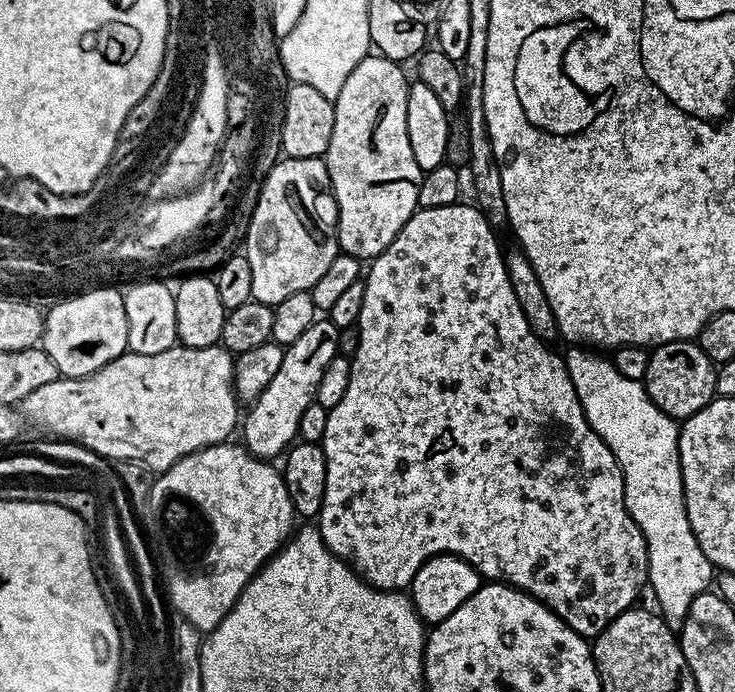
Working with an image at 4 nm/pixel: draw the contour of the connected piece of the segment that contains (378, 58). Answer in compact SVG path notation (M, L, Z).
M369 54L365 56L358 66L346 78L346 86L342 86L342 94L338 94L335 100L336 113L334 114L334 134L330 134L330 146L326 153L326 163L330 174L330 189L332 196L336 200L336 237L340 240L340 250L345 256L354 256L361 262L371 261L377 256L381 256L394 242L394 238L402 230L402 226L410 219L412 213L418 208L418 190L420 189L421 170L418 162L414 162L414 150L410 150L410 134L406 134L406 102L408 101L409 77L404 77L404 72L399 63L395 60L387 60L379 54Z

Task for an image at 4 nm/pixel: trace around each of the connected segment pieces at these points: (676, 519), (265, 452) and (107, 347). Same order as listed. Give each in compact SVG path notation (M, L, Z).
M580 346L569 349L564 356L564 364L568 367L570 382L574 382L574 390L582 402L588 425L598 434L598 438L602 438L602 442L606 442L610 454L614 454L622 470L624 504L644 535L648 551L647 587L652 588L656 595L661 608L659 611L664 619L673 629L679 630L694 598L709 591L714 584L714 565L710 558L706 558L706 554L702 554L702 546L698 546L698 538L694 538L694 530L690 526L690 518L684 505L684 483L680 469L680 424L662 410L658 410L643 383L622 375L607 355L595 356L592 353L595 351L585 350Z
M320 318L310 326L310 330L306 330L306 334L302 334L302 338L298 338L298 342L284 348L282 366L278 366L278 374L274 374L274 378L270 378L270 386L266 386L266 390L262 390L260 397L251 401L249 408L252 409L249 410L248 417L245 420L243 417L242 420L242 432L244 428L242 444L253 456L273 458L272 456L278 455L277 457L279 457L297 439L302 414L305 412L306 406L313 404L316 399L316 391L318 390L318 382L322 378L322 370L326 370L326 366L330 366L330 362L338 354L339 348L336 347L340 344L340 336L342 336L341 329L335 328L331 320Z
M105 286L91 292L69 295L44 316L44 352L58 366L60 376L93 376L102 366L128 351L126 306L119 287Z

